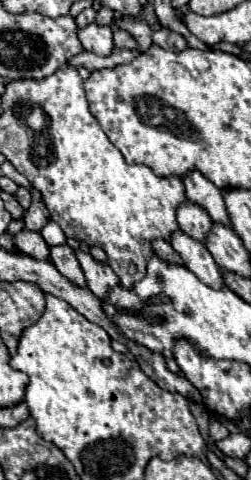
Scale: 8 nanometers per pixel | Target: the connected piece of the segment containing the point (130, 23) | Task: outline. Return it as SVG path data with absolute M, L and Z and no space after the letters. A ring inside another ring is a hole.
M123 16L117 25L123 30L127 30L135 40L137 40L137 46L139 46L139 52L145 52L149 50L149 46L153 44L151 36L153 36L153 30L151 26L145 22L145 20L137 20L133 16Z

